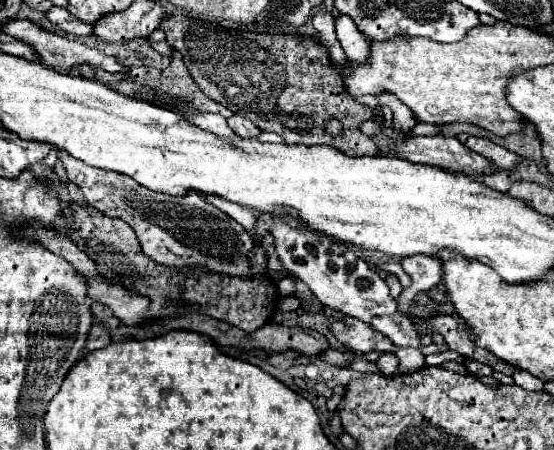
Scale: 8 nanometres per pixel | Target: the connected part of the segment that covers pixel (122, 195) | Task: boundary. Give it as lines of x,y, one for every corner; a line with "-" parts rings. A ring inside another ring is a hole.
60,150
58,158
66,168
68,180
82,190
86,202
104,212
106,216
120,218
130,224
142,244
144,254
154,262
164,264
168,268
202,264
208,270
224,272
230,276
250,274
250,262
246,254
254,246
252,236
228,214
208,204
200,194
188,192
188,196
178,198
162,192
152,192
136,184
130,176
80,164
80,160
72,160
72,156
68,156
68,152
64,150

